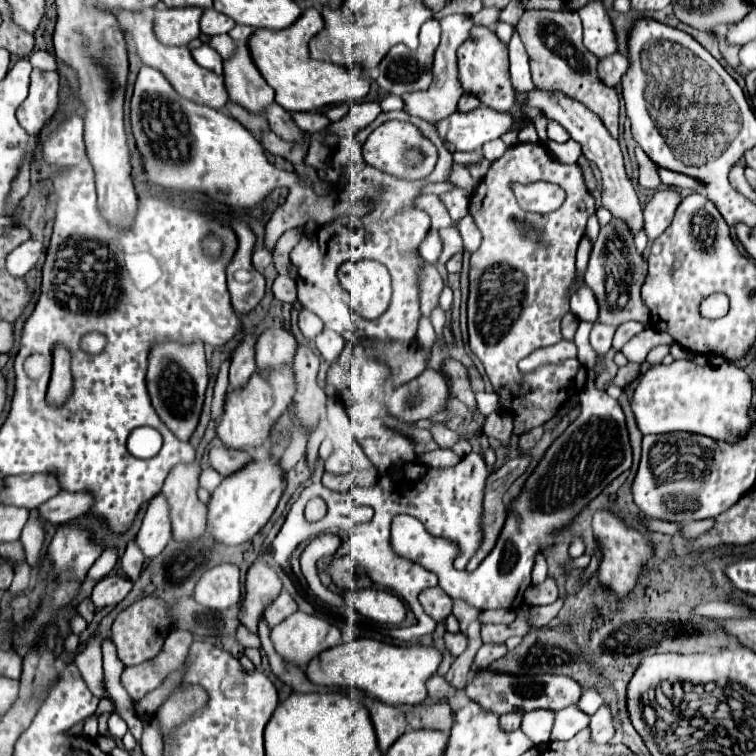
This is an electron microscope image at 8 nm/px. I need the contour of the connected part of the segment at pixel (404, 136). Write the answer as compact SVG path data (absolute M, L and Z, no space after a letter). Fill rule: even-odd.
M387 121L383 125L379 125L377 131L373 131L363 147L363 157L369 165L375 165L377 169L383 169L387 173L393 173L397 177L405 177L405 179L421 179L427 177L435 163L437 163L437 149L431 141L427 141L411 123L403 123L403 121ZM409 145L417 145L417 149L421 149L421 153L425 153L425 161L421 161L421 165L417 165L417 169L405 169L405 165L401 165L401 153L405 153L405 149L409 149Z

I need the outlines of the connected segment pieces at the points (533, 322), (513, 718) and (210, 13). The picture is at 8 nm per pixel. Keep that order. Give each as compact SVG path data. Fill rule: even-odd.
M517 143L517 145L509 147L509 149L503 153L501 159L493 161L491 169L489 169L487 175L479 181L475 193L473 193L471 199L469 199L469 215L475 219L479 231L483 233L483 243L481 243L479 251L475 251L475 253L471 255L471 269L469 269L469 347L471 347L471 351L479 357L479 361L483 363L485 373L487 373L487 377L489 377L489 381L491 381L495 393L499 395L499 407L503 409L503 411L501 411L501 409L499 409L499 411L493 411L493 413L487 417L487 421L485 421L485 425L483 425L483 433L485 433L485 435L491 435L491 437L495 437L495 439L499 439L505 447L511 445L511 437L513 437L513 435L521 435L521 433L525 433L525 431L531 431L531 429L535 429L535 427L547 423L547 421L559 411L559 407L563 407L563 403L573 395L573 391L575 391L575 395L577 395L577 393L581 391L581 385L585 385L585 367L581 365L581 361L579 361L577 357L565 359L563 363L557 363L557 365L545 363L545 365L541 365L539 369L535 369L535 373L521 373L519 367L517 367L517 363L519 363L521 359L525 359L527 355L531 355L535 349L549 347L549 345L553 345L553 343L559 343L559 339L563 339L563 337L561 337L559 323L561 323L561 317L569 311L569 297L571 297L569 289L571 289L571 285L573 285L573 281L575 281L575 277L577 277L575 253L577 253L577 245L579 245L579 241L581 241L581 237L583 237L583 233L585 233L587 219L589 219L593 213L595 213L595 199L591 197L591 193L589 193L587 187L585 187L585 181L583 181L583 175L581 175L579 165L577 165L577 163L573 163L573 165L561 165L555 157L551 157L551 153L549 153L549 151L545 149L545 145L541 145L541 143ZM513 181L519 181L519 183L533 183L533 181L555 183L555 185L563 187L563 191L565 191L565 201L563 201L563 205L561 205L559 209L555 209L555 211L551 211L551 213L545 213L545 215L543 215L543 213L529 213L529 211L523 211L523 209L517 205L517 199L515 199L513 191L509 189L509 183L513 183ZM579 373L583 373L583 383L581 383L581 385L575 385L575 383L577 383L575 379L577 379Z
M505 713L499 717L499 725L505 731L517 731L521 727L521 715L523 713Z
M205 9L203 15L201 15L199 25L201 25L201 33L205 33L209 37L221 35L221 33L229 33L235 27L231 17L223 15L223 13L215 11L215 9Z

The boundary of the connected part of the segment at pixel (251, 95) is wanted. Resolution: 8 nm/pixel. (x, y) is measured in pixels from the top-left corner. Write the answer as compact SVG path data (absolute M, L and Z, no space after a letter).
M245 43L237 47L237 53L229 61L225 61L225 87L233 103L257 115L263 115L275 99L275 91L253 65Z

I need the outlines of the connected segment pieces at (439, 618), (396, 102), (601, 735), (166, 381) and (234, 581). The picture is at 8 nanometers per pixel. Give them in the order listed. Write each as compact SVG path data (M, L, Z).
M441 587L425 589L425 591L419 595L419 601L421 601L423 609L425 609L437 623L443 623L443 621L451 615L453 599L451 599L449 595L445 595Z
M388 95L380 102L382 111L390 112L394 110L402 110L404 107L404 102L399 96Z
M603 705L597 709L595 715L591 715L589 721L589 731L591 731L591 741L593 743L609 743L613 737L613 717L611 711Z
M161 341L151 347L147 367L147 391L151 403L159 415L159 419L183 441L189 441L191 433L197 427L205 387L209 383L207 361L201 341L193 341L193 345L179 345L177 341Z
M225 563L213 569L207 569L207 573L195 585L193 597L197 603L215 611L235 607L241 599L239 567Z

